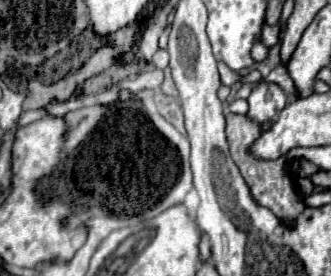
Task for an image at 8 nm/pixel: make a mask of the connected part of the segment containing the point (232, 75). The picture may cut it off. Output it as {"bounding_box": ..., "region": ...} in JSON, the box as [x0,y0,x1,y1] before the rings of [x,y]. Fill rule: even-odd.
{"bounding_box":[218,62,240,86],"region":[[[218,62],[218,72],[220,72],[220,82],[224,86],[232,86],[236,80],[240,80],[238,72],[230,72],[230,68],[226,68],[226,64]]]}

